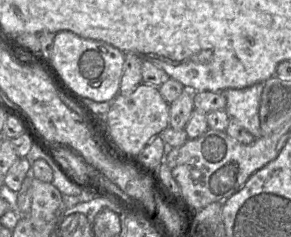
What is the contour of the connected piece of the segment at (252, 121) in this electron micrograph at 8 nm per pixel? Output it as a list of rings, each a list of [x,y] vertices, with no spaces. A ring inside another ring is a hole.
[[[256,83],[242,89],[227,89],[223,93],[226,98],[225,111],[230,118],[251,133],[255,138],[261,137],[259,105],[263,83]]]

